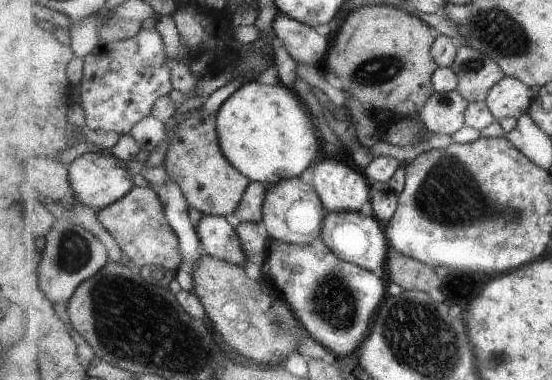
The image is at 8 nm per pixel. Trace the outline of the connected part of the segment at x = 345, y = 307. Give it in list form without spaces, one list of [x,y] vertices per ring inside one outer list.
[[[322,238],[309,244],[293,244],[272,240],[269,256],[263,268],[263,274],[270,276],[276,292],[292,306],[293,312],[302,322],[305,332],[330,352],[347,356],[357,352],[371,334],[376,313],[387,295],[387,285],[381,280],[378,271],[367,270],[336,255]]]

